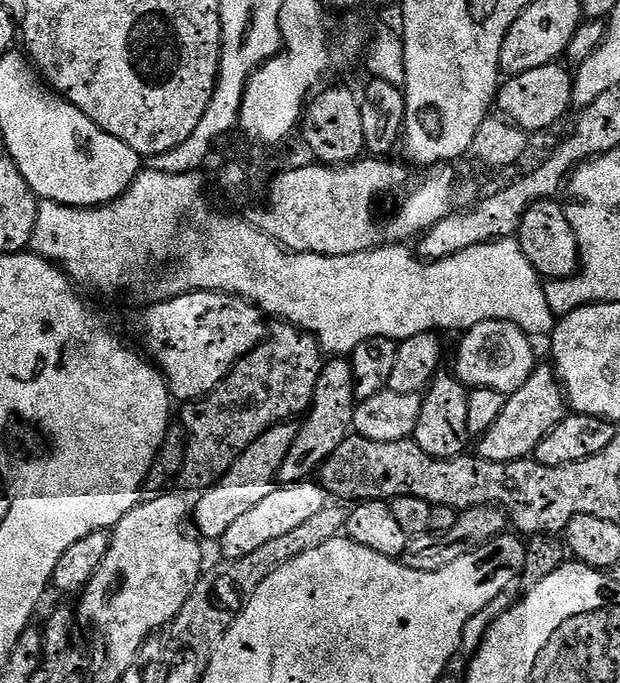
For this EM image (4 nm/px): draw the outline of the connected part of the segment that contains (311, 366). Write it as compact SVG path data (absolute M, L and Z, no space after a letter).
M276 322L271 325L264 341L250 354L246 354L230 370L230 374L209 396L201 400L185 403L179 409L178 420L188 435L186 462L178 477L178 484L185 493L199 494L214 486L234 466L237 458L266 430L275 424L295 421L295 416L303 417L312 406L312 399L318 386L318 378L326 363L325 353L311 332L304 332L292 324Z

